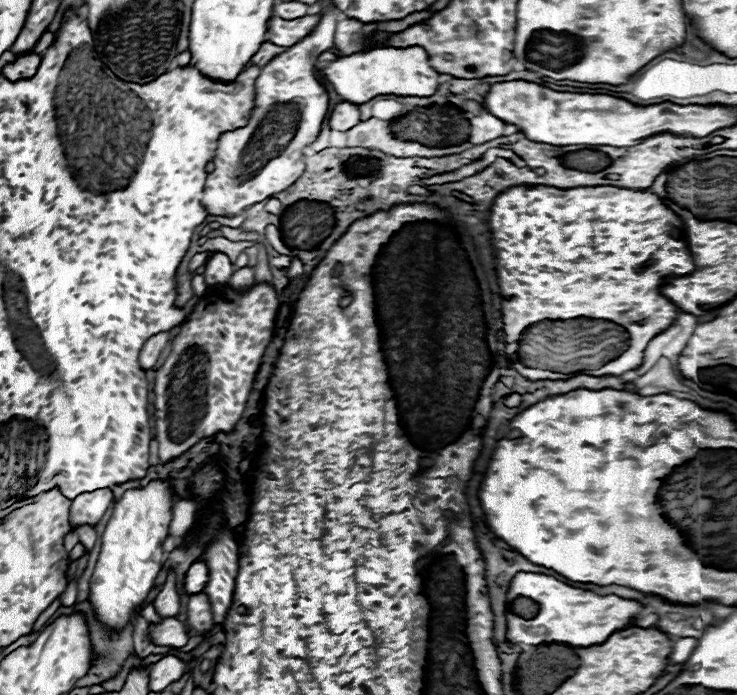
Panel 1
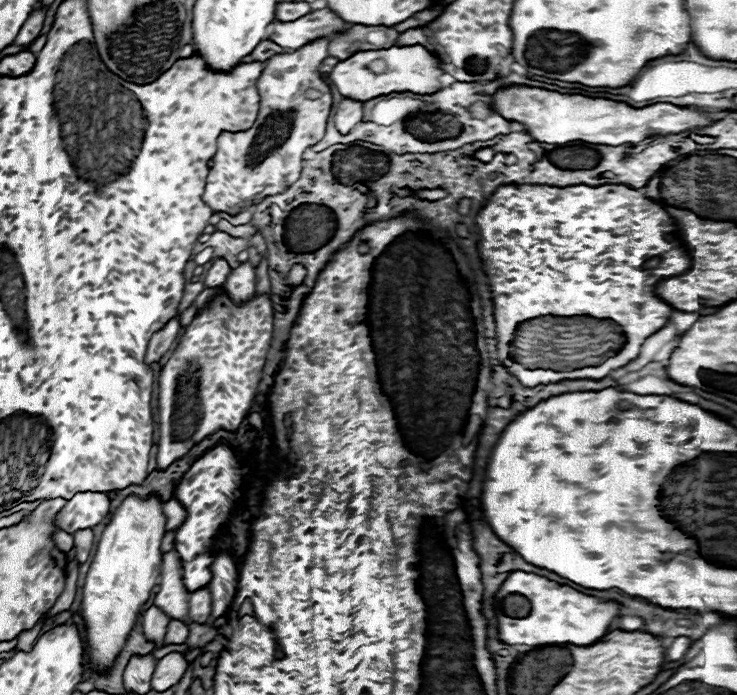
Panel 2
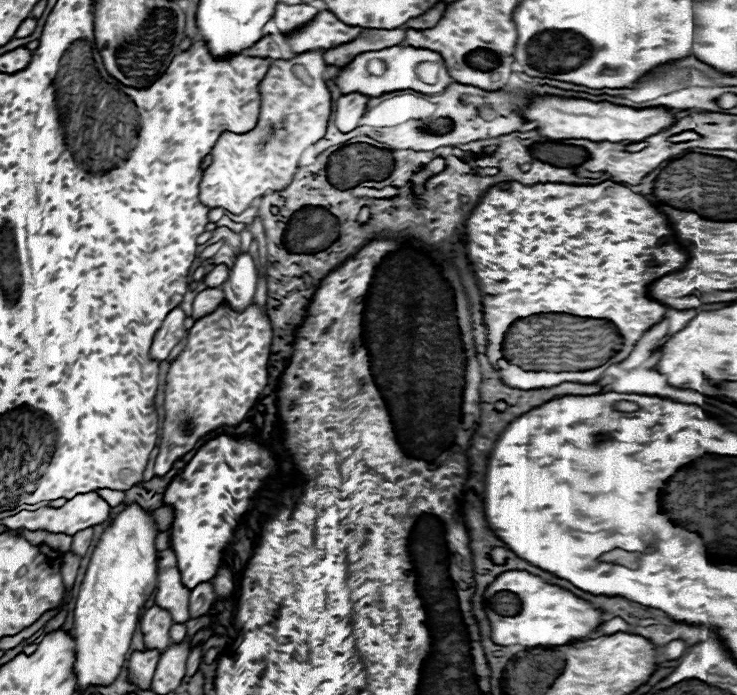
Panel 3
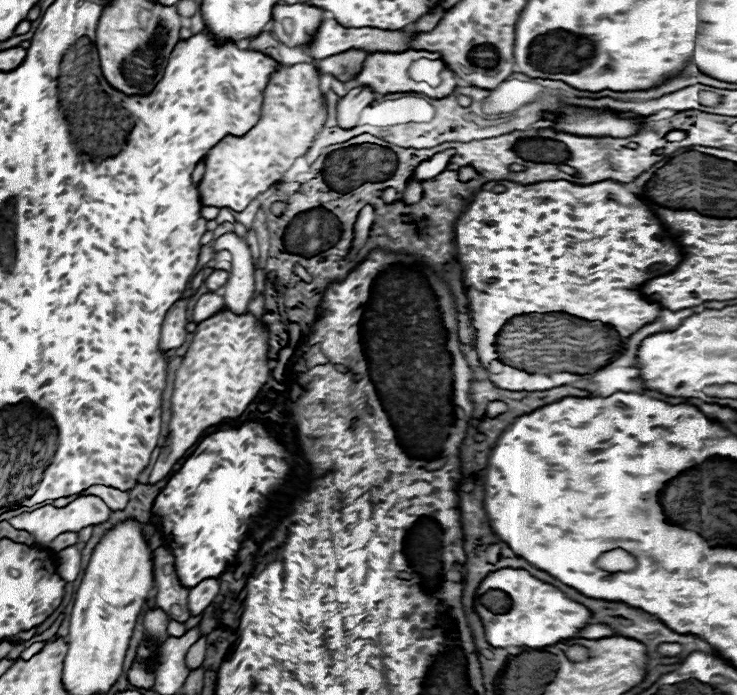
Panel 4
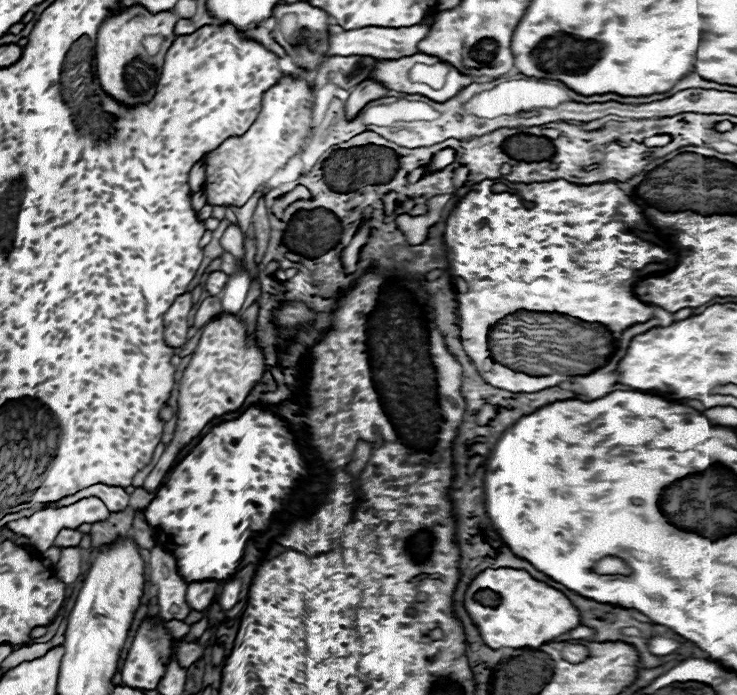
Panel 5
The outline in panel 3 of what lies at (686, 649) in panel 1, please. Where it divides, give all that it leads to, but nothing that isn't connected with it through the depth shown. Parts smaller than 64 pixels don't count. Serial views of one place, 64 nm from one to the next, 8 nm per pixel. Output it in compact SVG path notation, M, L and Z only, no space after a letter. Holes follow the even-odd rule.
M672 640L664 646L664 654L666 654L666 660L676 660L684 654L686 650L686 642L684 640Z

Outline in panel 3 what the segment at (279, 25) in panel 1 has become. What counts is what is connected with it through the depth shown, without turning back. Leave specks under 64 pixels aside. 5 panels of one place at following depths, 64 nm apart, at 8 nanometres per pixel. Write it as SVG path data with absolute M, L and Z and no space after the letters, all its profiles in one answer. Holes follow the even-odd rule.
M322 10L314 16L314 20L292 34L280 34L282 40L294 50L294 52L308 52L318 48L334 48L338 44L350 42L360 34L360 28L342 24L330 10Z

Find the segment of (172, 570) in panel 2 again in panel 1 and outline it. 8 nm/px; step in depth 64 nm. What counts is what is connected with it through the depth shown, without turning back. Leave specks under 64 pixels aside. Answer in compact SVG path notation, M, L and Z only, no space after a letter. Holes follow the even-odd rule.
M174 582L164 584L164 588L160 590L160 594L154 600L154 608L164 618L176 616L180 612L180 594L178 594Z

